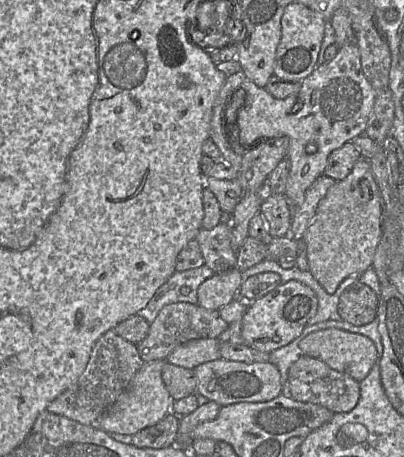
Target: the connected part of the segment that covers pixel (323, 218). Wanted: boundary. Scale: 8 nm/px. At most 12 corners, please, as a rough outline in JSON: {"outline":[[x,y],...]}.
{"outline":[[369,159],[328,190],[303,236],[327,293],[372,267],[381,194]]}

